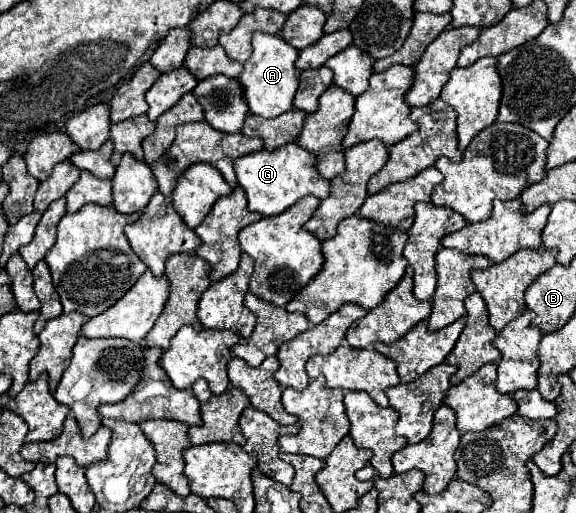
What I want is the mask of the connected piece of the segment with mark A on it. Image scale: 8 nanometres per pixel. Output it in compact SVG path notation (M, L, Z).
M262 31L254 33L252 47L252 57L244 63L244 71L240 75L250 113L260 117L278 117L294 107L292 101L298 89L298 69L294 63L298 59L298 49L288 45L280 35L266 35Z

